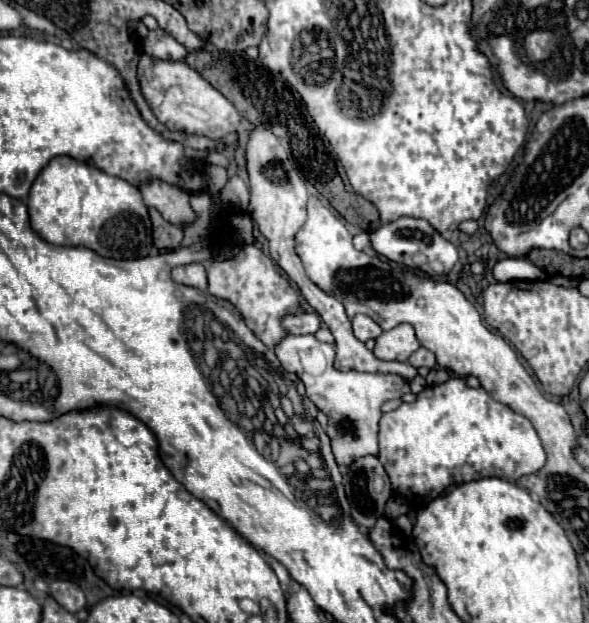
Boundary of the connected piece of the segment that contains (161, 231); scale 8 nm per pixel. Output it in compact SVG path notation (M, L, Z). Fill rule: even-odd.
M149 208L149 214L151 214L151 222L153 222L153 242L155 242L155 246L177 250L181 240L183 240L183 230L175 224L169 224L167 220L163 220L163 216L155 208Z

